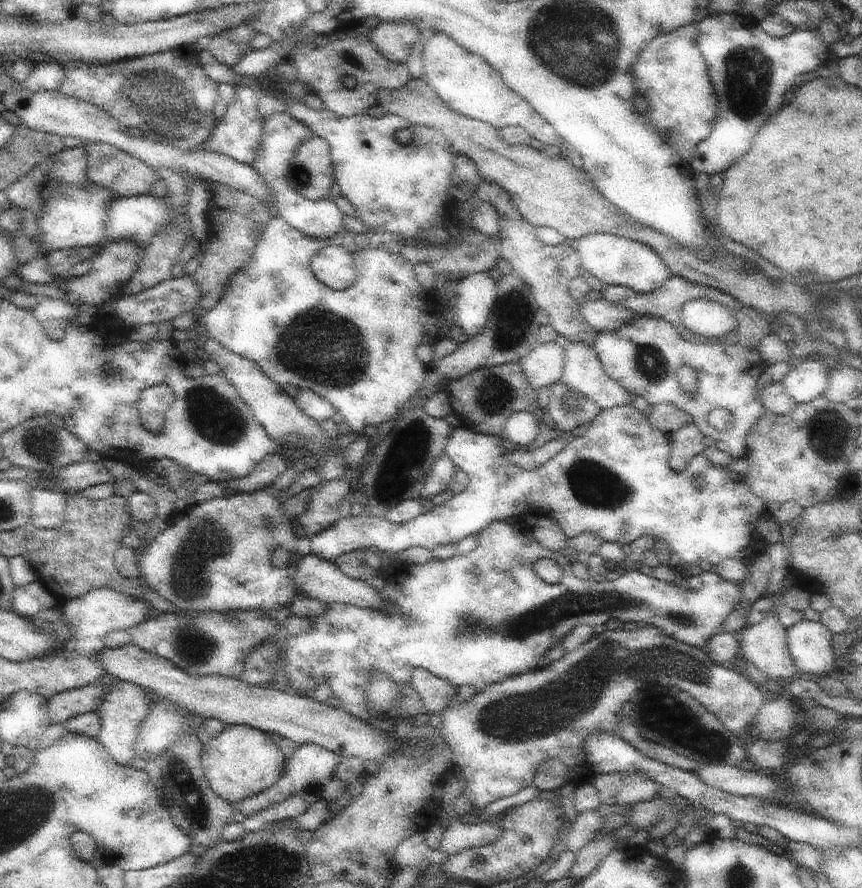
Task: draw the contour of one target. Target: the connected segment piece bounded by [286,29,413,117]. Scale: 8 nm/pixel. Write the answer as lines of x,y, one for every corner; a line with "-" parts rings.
343,29
329,34
320,34
311,42
299,44
286,58
294,57
297,73
308,86
311,92
316,93
325,105
325,108
341,117
355,117
364,115
377,102
376,93
380,89
398,90
408,84
413,78
406,63
390,62
375,49
367,36
350,36

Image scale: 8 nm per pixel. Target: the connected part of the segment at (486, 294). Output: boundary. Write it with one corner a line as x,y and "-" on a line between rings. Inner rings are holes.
472,273
458,280
452,318
470,337
477,337
488,324
499,291
499,282
490,274

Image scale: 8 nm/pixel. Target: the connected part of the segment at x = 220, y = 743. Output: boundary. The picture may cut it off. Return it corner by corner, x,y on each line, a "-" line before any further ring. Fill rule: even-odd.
227,725
203,745
201,754
201,765
211,789
234,806
278,782
286,764
287,758
272,741
271,734
247,725

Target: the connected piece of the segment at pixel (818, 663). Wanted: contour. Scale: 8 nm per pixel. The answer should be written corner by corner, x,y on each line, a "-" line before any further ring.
806,618
787,630
788,648
800,673
815,674
820,679
837,669
832,635
820,621

